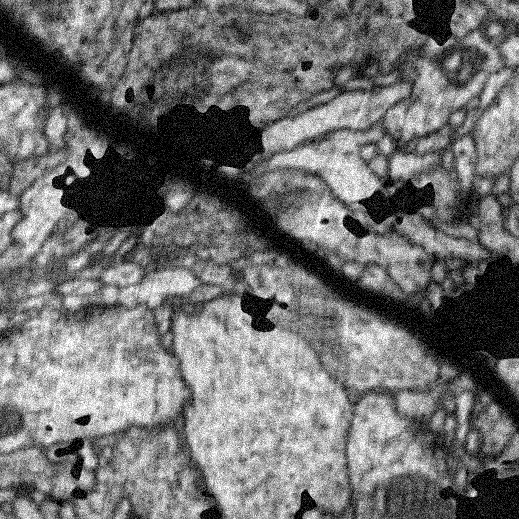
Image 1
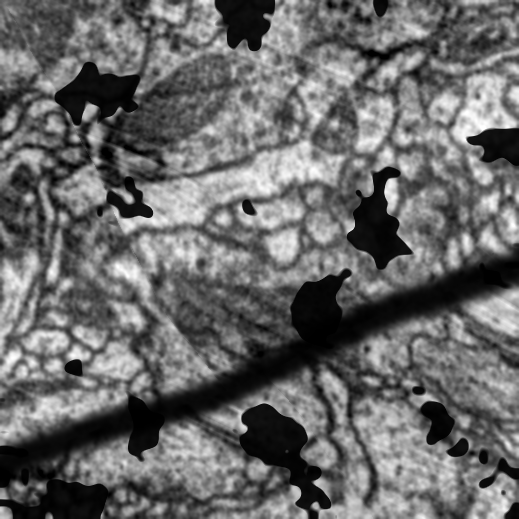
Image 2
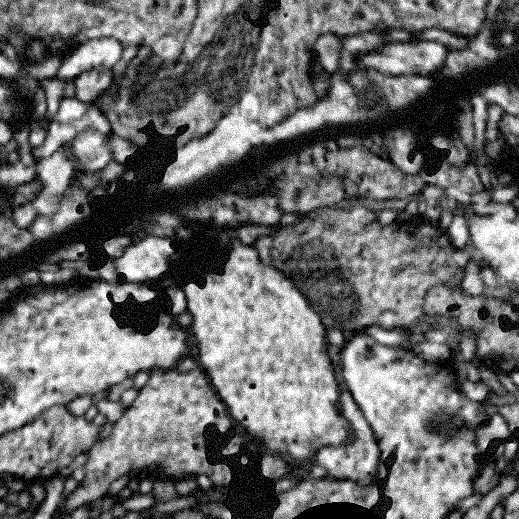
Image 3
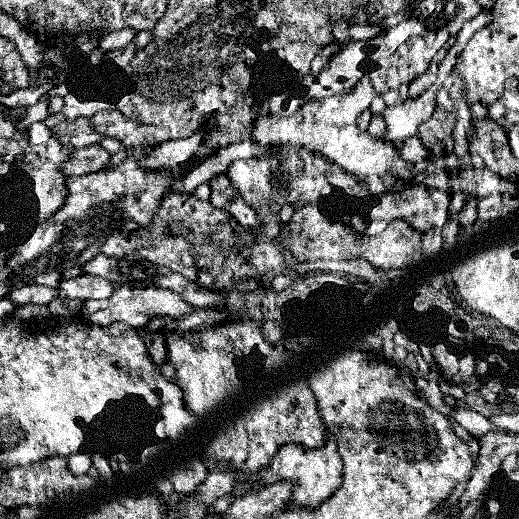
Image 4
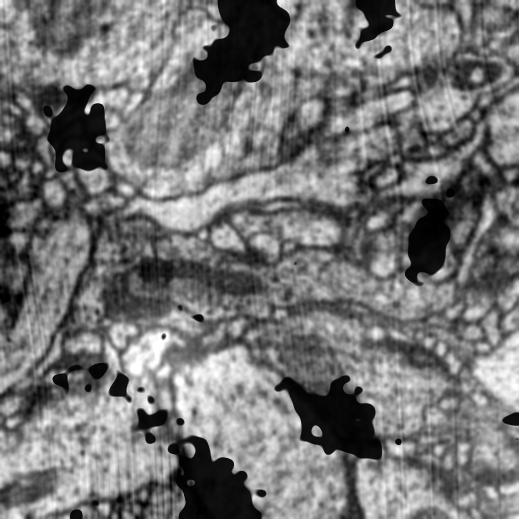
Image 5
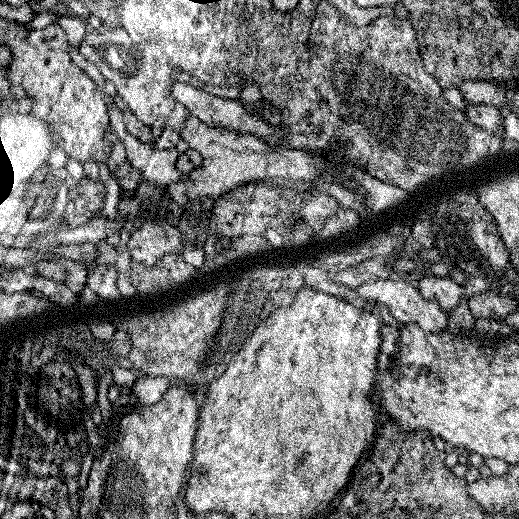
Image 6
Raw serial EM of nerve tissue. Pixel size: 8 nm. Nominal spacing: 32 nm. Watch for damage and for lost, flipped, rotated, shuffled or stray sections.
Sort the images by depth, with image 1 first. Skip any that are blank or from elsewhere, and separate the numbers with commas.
1, 4, 6, 5, 3, 2

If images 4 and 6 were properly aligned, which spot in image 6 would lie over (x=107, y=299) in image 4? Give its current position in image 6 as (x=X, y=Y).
(x=421, y=300)

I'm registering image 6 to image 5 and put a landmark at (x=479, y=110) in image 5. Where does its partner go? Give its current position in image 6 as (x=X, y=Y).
(x=115, y=97)

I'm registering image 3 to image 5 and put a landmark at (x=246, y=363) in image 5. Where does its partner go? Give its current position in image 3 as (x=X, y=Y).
(x=255, y=267)

